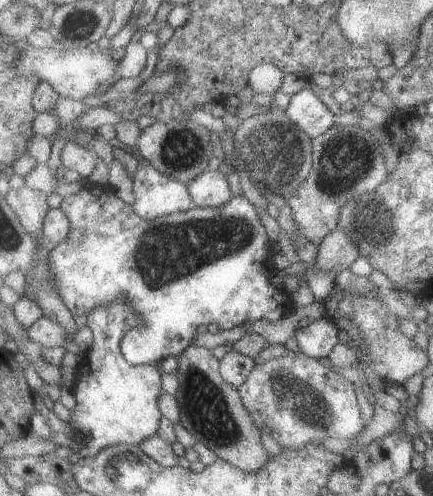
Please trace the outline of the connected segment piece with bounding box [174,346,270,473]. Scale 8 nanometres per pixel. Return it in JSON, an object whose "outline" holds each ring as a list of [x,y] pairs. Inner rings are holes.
{"outline":[[[191,346],[177,356],[177,361],[178,367],[174,374],[179,381],[179,385],[175,396],[180,404],[180,423],[187,430],[190,430],[193,436],[196,436],[198,442],[201,442],[209,450],[214,451],[219,458],[234,464],[237,468],[250,473],[256,473],[265,468],[270,456],[265,444],[263,444],[261,429],[254,421],[252,414],[247,410],[240,389],[227,382],[222,375],[221,360],[213,356],[211,349]]]}

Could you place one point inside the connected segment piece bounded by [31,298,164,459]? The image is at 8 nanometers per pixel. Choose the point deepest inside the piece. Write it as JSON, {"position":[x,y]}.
{"position":[116,402]}

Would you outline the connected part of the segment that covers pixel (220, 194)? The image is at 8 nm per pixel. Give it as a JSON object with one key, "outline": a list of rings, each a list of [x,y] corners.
{"outline":[[[207,170],[189,184],[190,193],[197,207],[219,208],[225,206],[234,196],[226,175]]]}

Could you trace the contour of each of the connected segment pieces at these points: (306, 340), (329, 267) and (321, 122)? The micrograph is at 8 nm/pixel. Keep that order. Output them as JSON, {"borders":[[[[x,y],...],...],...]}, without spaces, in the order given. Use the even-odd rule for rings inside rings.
{"borders":[[[[322,316],[308,328],[298,328],[294,336],[305,354],[318,359],[324,356],[328,358],[339,343],[339,328],[329,317]]],[[[339,228],[327,235],[319,247],[316,268],[322,273],[331,273],[335,276],[351,268],[355,260],[359,260],[361,256],[357,246]]],[[[308,87],[291,97],[286,113],[291,122],[311,138],[325,134],[335,124],[333,112],[317,98],[317,92]]]]}

